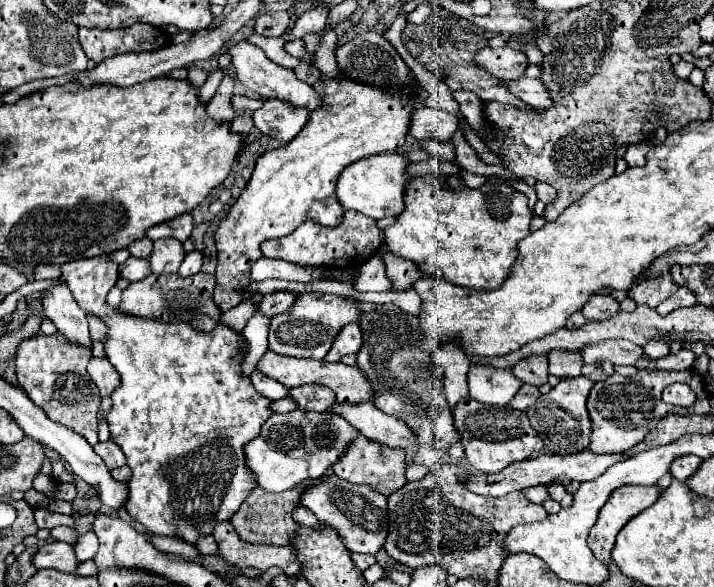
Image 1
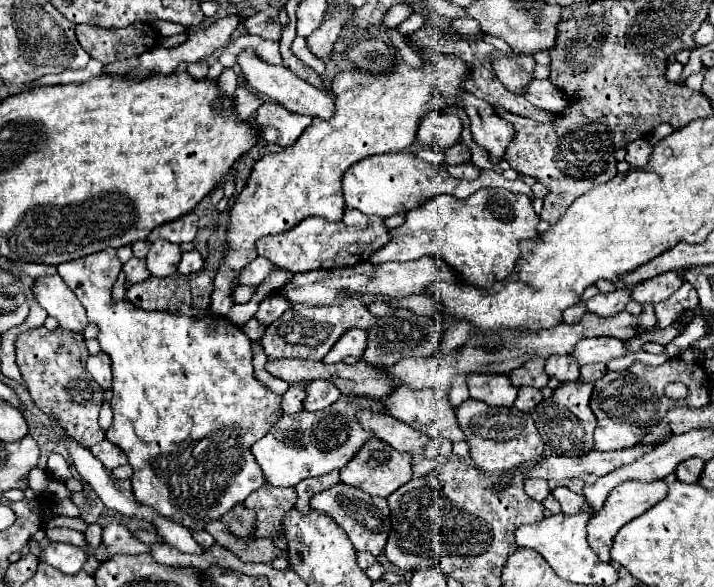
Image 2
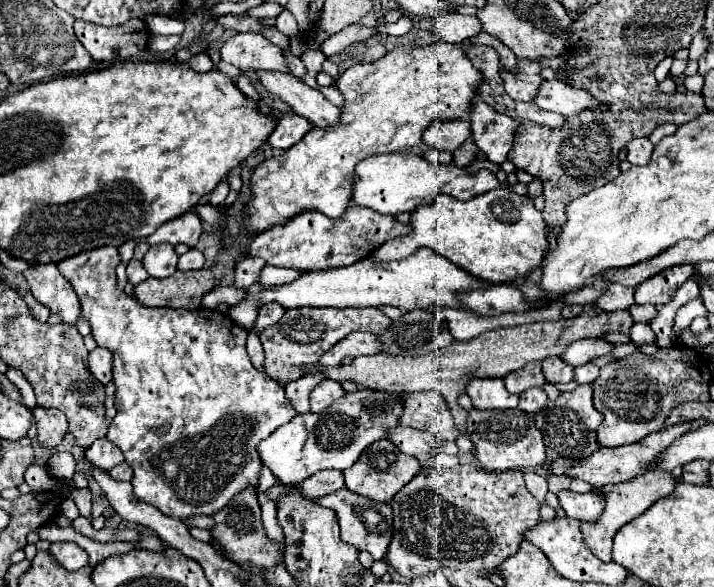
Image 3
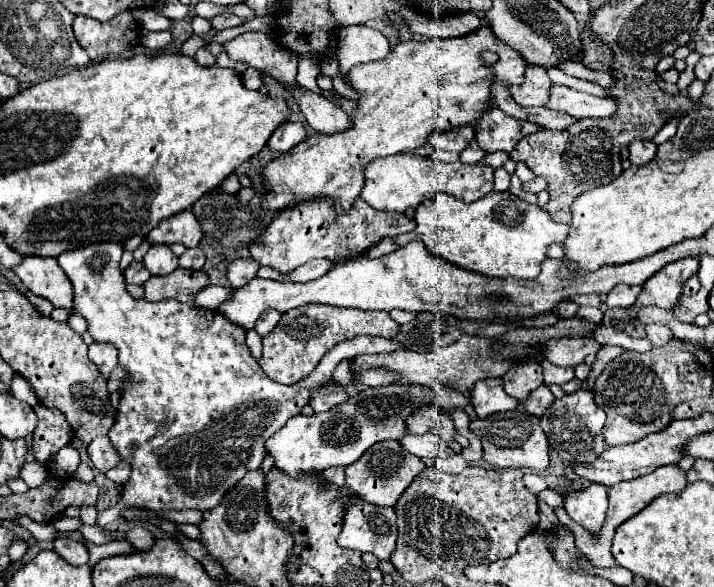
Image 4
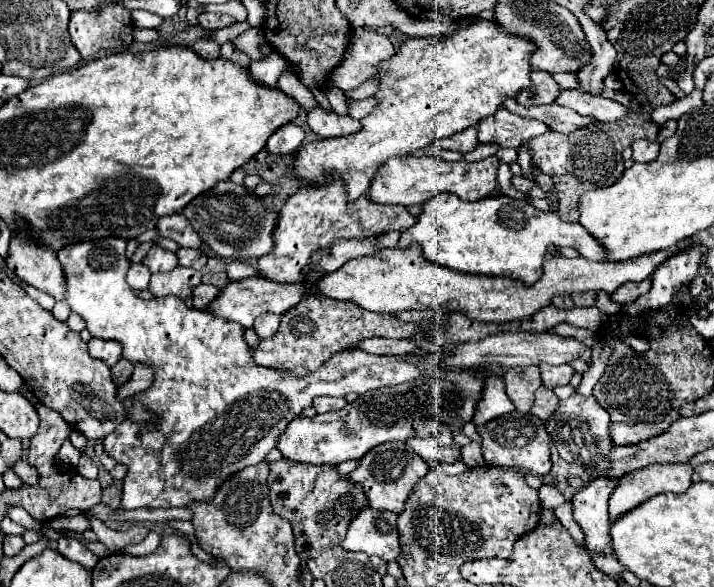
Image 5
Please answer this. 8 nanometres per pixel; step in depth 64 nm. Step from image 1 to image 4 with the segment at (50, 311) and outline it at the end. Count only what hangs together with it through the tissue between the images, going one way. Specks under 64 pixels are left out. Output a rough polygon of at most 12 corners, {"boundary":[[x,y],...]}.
{"boundary":[[54,258],[12,270],[36,296],[72,314],[72,284]]}

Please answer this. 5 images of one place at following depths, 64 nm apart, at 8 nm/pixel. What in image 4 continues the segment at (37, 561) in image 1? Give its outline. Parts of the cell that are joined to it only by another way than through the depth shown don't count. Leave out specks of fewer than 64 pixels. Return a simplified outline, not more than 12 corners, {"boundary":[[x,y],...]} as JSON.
{"boundary":[[58,538],[54,552],[72,566],[88,564],[84,544]]}

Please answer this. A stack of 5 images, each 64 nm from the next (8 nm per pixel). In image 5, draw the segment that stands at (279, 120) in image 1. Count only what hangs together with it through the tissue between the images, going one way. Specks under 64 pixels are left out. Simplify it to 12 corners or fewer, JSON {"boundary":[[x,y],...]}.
{"boundary":[[296,124],[280,126],[266,148],[274,154],[294,154],[304,140]]}

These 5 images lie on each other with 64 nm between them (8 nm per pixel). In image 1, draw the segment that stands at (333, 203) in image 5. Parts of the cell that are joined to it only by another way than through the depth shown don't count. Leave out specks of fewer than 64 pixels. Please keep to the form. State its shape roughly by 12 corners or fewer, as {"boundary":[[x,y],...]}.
{"boundary":[[344,212],[336,228],[300,224],[262,244],[266,258],[308,268],[358,268],[384,234]]}

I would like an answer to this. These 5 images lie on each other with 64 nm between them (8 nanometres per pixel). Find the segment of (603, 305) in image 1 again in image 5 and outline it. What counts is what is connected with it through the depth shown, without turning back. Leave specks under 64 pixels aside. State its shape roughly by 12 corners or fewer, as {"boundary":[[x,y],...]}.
{"boundary":[[650,280],[626,282],[612,302],[626,306],[650,290]]}

